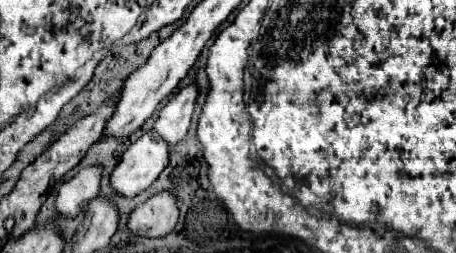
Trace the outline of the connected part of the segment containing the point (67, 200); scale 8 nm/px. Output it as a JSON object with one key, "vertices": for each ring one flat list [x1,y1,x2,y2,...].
{"vertices":[[87,166,71,180,63,182,55,198,55,210,63,218,77,218,99,192,101,166]]}

